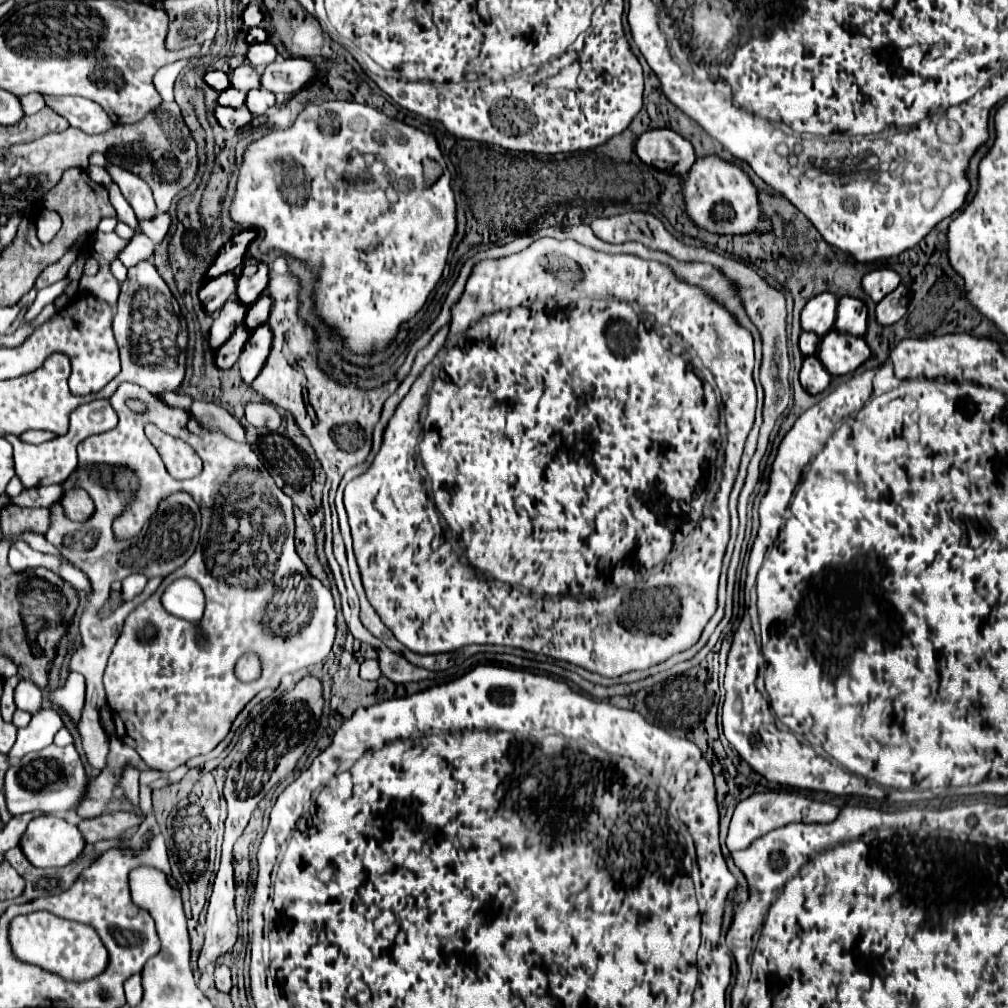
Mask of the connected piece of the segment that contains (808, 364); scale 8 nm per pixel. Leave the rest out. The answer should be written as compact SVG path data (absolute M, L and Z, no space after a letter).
M807 356L803 360L803 368L801 368L799 378L801 378L801 386L809 394L823 392L831 382L831 374L825 370L825 366L821 364L821 360L817 356Z

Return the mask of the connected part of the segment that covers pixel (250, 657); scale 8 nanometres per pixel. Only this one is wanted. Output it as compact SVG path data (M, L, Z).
M253 652L245 654L243 658L239 658L239 662L235 666L235 674L241 682L253 682L261 674L261 658Z

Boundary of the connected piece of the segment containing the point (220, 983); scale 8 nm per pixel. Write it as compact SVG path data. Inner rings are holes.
M223 968L221 972L217 970L217 974L215 974L215 984L217 984L219 990L229 992L229 990L231 990L231 972L229 972L227 968Z

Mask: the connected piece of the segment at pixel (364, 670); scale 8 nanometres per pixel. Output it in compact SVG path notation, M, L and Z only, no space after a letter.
M365 660L361 664L361 678L363 680L379 680L383 674L381 674L381 668L379 668L379 662L377 660Z

